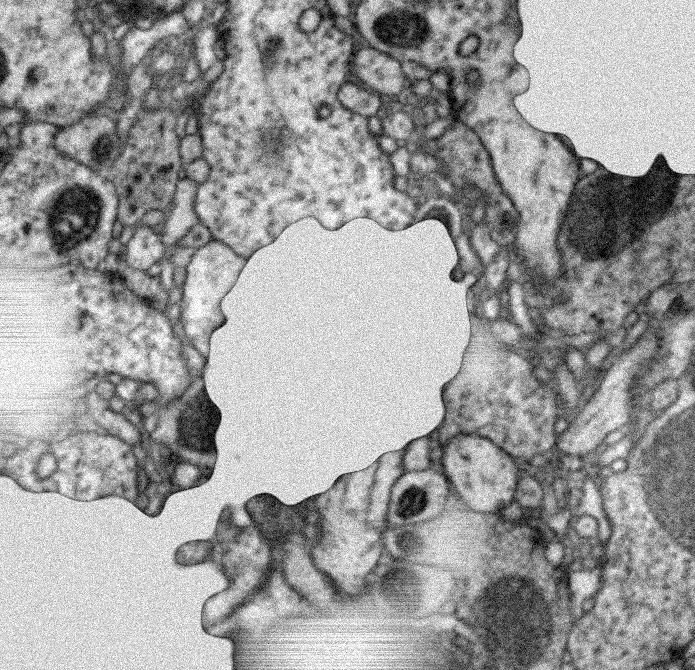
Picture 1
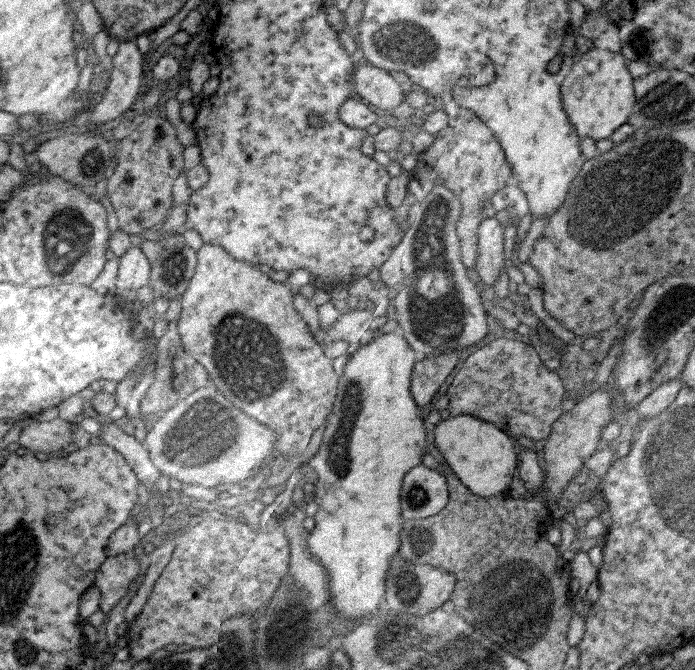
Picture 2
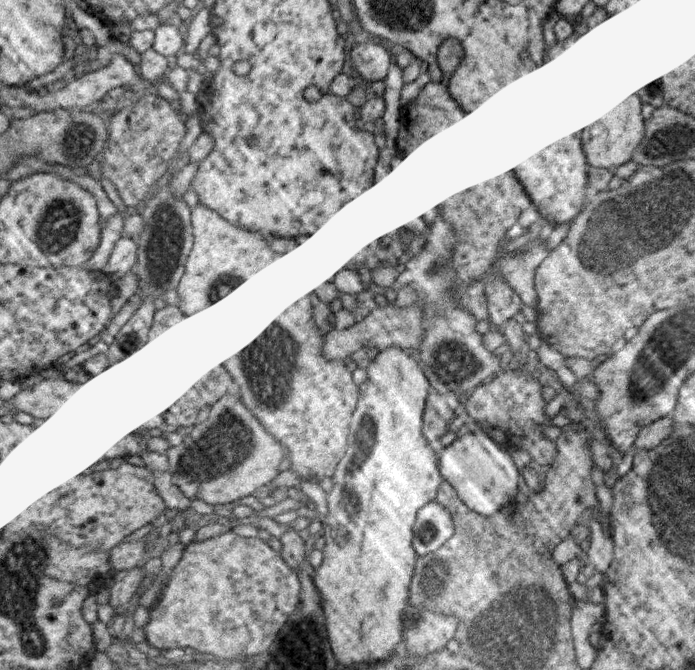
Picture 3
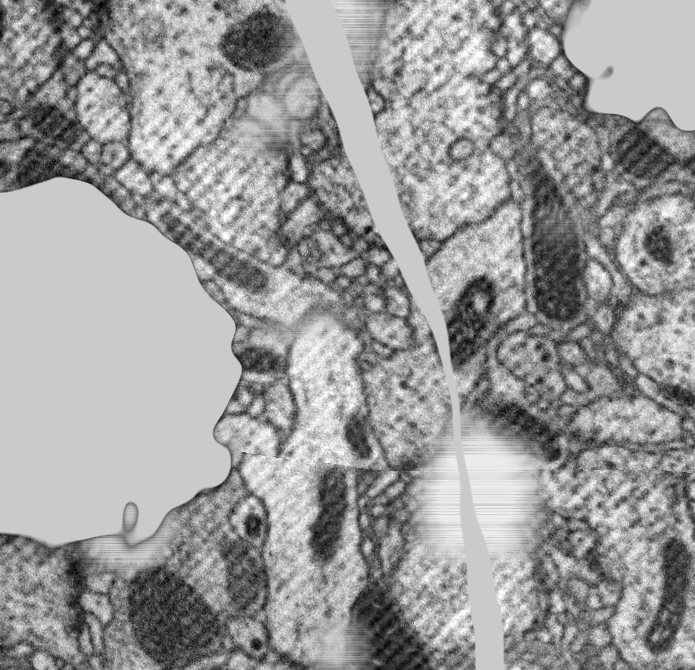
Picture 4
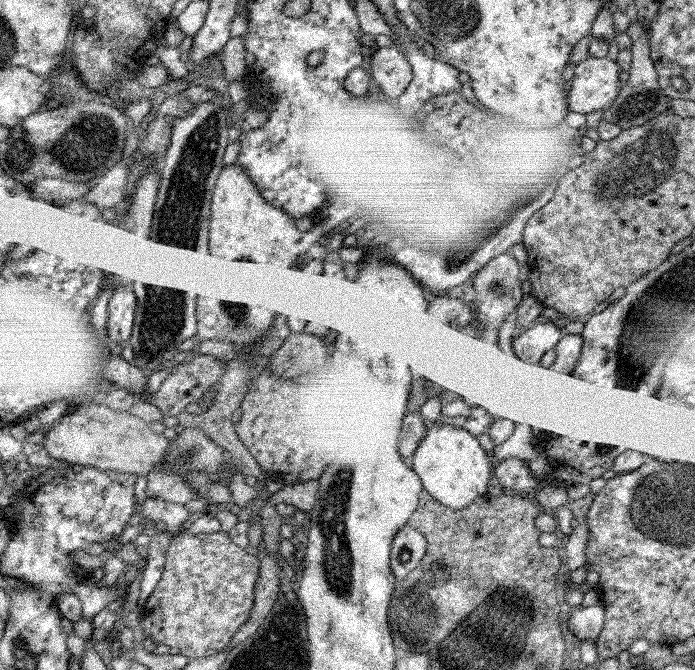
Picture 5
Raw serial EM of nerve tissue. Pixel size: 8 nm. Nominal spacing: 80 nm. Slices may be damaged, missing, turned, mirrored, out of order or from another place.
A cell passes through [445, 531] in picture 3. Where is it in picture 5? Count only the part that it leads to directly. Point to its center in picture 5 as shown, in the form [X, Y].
[409, 547]

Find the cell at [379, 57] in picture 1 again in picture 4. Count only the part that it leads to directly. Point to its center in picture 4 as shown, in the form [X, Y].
[302, 100]

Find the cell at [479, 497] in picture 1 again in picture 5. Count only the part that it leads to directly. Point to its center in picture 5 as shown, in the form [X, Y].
[453, 469]

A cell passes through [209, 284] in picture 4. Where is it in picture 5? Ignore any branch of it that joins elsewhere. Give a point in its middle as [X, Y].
[497, 291]

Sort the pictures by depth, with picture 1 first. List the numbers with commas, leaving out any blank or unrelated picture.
1, 2, 3, 4, 5

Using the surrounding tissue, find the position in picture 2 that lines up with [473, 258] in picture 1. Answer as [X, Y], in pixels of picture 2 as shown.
[477, 247]

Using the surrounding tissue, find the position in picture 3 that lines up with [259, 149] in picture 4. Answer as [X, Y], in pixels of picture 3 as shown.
[416, 118]

